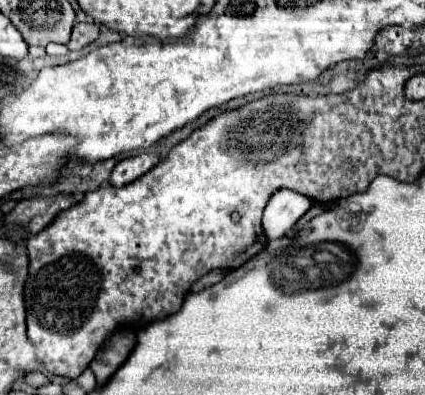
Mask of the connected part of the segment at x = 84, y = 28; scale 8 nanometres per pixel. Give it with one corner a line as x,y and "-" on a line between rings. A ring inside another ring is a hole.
75,23
73,35
71,35
71,41
67,47
71,51
77,51
77,49
83,49
85,45
93,43
97,37
99,37
99,25
97,23

